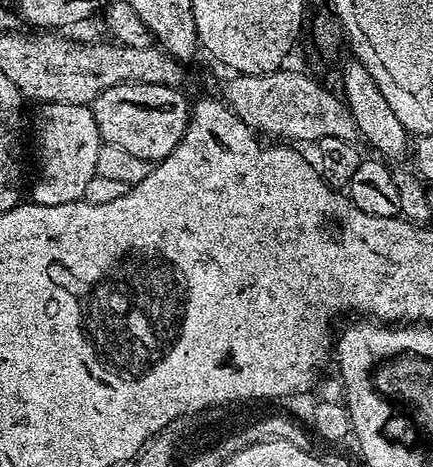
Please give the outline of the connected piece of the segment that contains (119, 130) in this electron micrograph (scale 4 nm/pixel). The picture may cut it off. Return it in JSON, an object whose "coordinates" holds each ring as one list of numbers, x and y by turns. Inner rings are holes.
{"coordinates":[[120,84,100,92,92,104,96,128,107,146,124,148,140,160,157,164,180,144,190,122,191,103,181,89,160,84]]}

